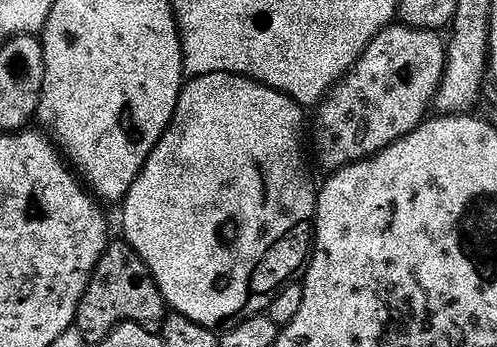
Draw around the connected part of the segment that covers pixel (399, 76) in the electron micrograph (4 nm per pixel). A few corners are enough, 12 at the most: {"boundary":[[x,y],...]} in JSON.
{"boundary":[[395,22],[317,105],[326,170],[427,119],[438,32]]}

